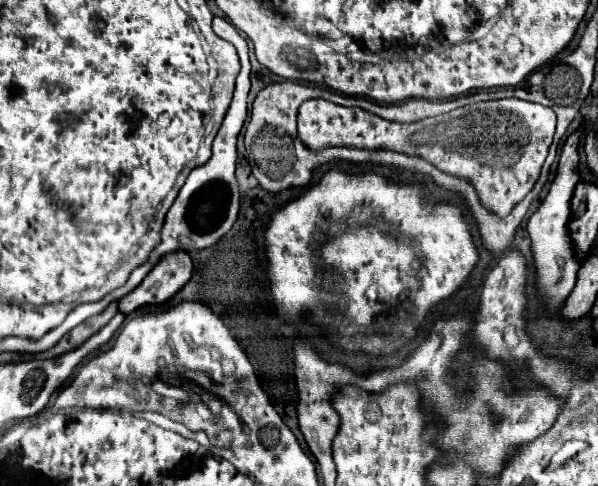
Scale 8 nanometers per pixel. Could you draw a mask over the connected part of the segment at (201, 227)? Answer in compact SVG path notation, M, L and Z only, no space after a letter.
M216 16L216 18L212 20L212 28L214 28L214 32L216 32L220 38L228 40L228 42L236 48L236 52L238 52L238 56L240 56L242 70L240 70L240 74L238 74L238 78L236 78L236 90L234 90L232 104L230 104L230 108L228 108L228 112L226 112L226 116L224 116L224 122L222 122L222 126L220 126L220 130L218 130L214 142L212 142L212 156L210 156L210 160L208 160L206 164L202 164L202 166L196 166L196 168L190 172L186 184L180 188L178 198L174 200L170 212L166 214L166 222L164 222L164 226L162 226L162 242L150 252L148 260L146 260L144 264L140 264L140 266L130 274L130 278L126 280L126 284L120 286L120 288L116 288L116 290L112 290L110 294L106 294L106 296L104 296L102 300L98 300L98 302L78 304L78 306L66 316L66 320L64 320L58 328L46 332L40 340L32 340L32 354L44 352L44 350L52 348L68 330L72 330L74 326L78 326L80 322L84 322L88 316L100 314L112 300L120 300L124 294L128 294L130 290L134 290L164 254L174 252L174 250L192 252L192 250L208 248L208 246L216 244L224 234L228 234L228 230L234 226L234 222L236 222L236 218L238 218L238 208L240 208L238 182L236 182L236 176L234 176L234 168L236 168L236 138L238 138L238 134L240 134L240 130L242 130L242 126L244 126L246 110L248 110L250 60L248 60L248 44L246 44L246 40L240 36L240 32L238 32L228 20Z

